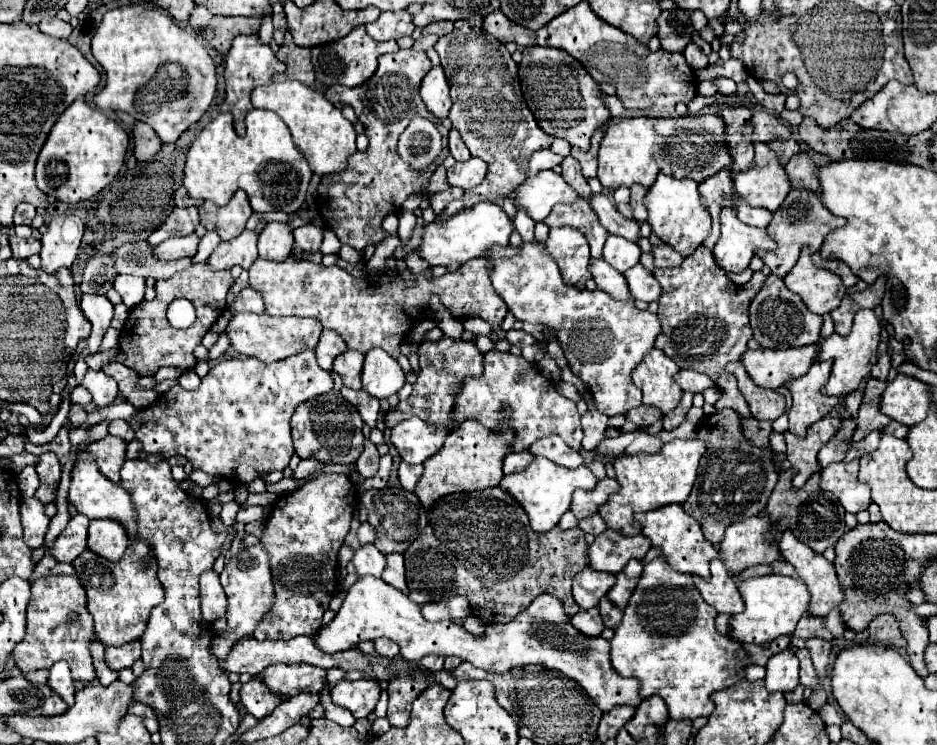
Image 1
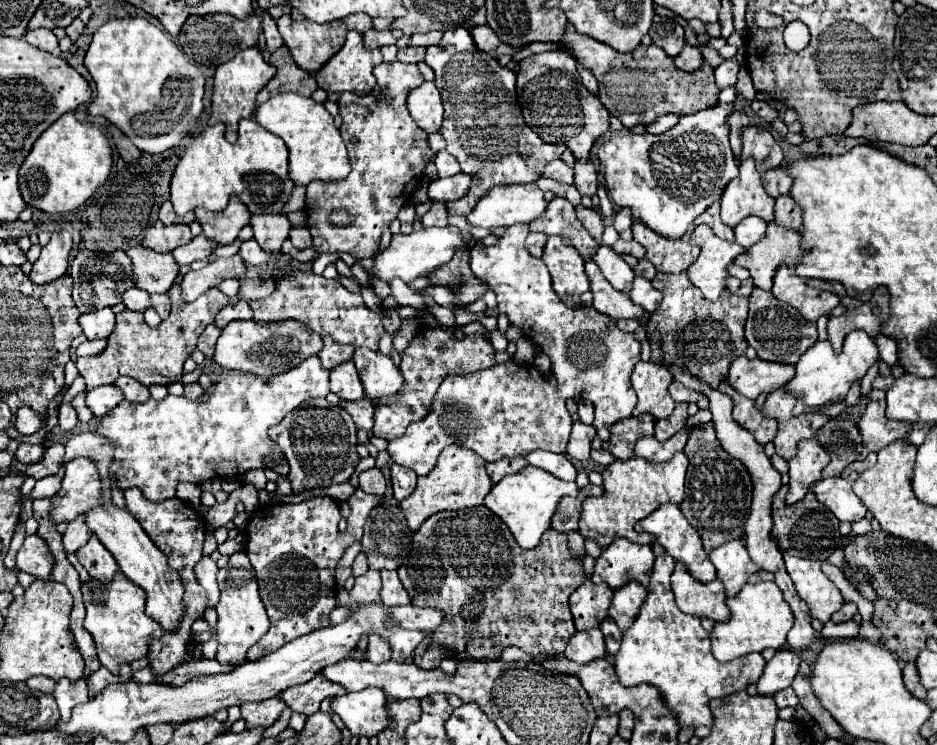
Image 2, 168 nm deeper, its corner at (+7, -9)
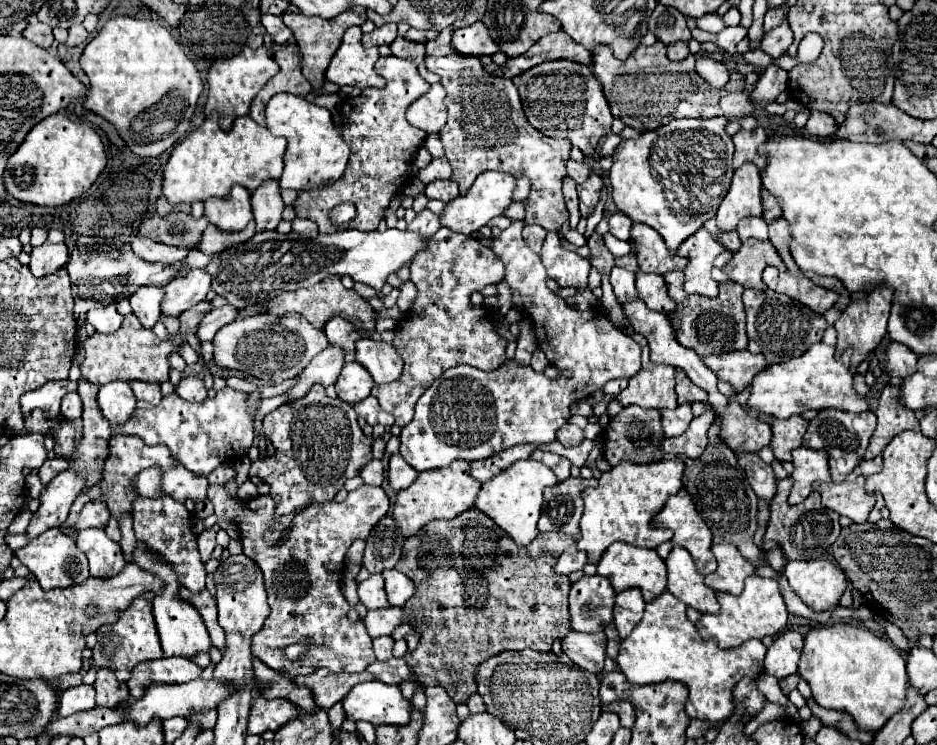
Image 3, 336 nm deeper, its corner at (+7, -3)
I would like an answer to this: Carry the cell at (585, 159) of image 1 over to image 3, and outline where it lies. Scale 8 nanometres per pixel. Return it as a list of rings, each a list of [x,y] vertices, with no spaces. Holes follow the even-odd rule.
[[[595,173],[585,183],[577,185],[581,217],[589,217],[595,211],[599,199],[601,199],[601,189],[603,189],[603,179],[599,175],[595,175]]]

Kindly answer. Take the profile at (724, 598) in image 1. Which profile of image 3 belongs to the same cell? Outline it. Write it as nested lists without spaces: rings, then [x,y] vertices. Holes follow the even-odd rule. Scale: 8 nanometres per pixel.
[[[673,547],[665,559],[667,565],[667,591],[675,595],[689,607],[695,607],[701,613],[717,613],[719,603],[715,591],[705,587],[703,575],[697,573],[693,559],[687,549]]]

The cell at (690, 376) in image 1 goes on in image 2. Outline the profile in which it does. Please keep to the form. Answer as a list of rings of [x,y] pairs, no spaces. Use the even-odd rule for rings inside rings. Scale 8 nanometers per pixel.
[[[673,381],[673,383],[669,385],[669,393],[671,393],[671,397],[673,397],[675,401],[685,401],[685,403],[697,403],[697,401],[703,397],[701,393],[693,391],[693,389],[687,389],[687,387],[681,385],[679,381]]]

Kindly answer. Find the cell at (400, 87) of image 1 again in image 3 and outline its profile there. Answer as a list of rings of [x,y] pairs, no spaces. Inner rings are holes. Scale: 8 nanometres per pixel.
[[[381,57],[375,63],[375,71],[387,79],[387,85],[383,89],[369,89],[363,91],[359,97],[349,99],[349,111],[341,111],[343,125],[341,125],[341,137],[351,149],[351,157],[347,163],[347,169],[339,181],[333,185],[299,191],[297,199],[293,203],[293,209],[297,217],[315,221],[319,225],[319,233],[333,233],[337,227],[329,221],[329,213],[333,207],[351,201],[357,209],[355,219],[349,223],[349,227],[359,231],[375,231],[379,221],[383,219],[383,211],[387,209],[389,201],[399,193],[409,175],[413,165],[413,155],[423,145],[427,133],[421,129],[415,129],[407,123],[405,111],[407,107],[425,95],[429,91],[429,83],[419,75],[417,65],[409,59],[399,57]]]

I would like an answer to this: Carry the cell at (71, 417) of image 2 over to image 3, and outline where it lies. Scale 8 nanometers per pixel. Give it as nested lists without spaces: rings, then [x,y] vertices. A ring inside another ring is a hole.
[[[67,393],[61,403],[61,417],[67,421],[75,421],[81,417],[81,397],[77,393]]]

